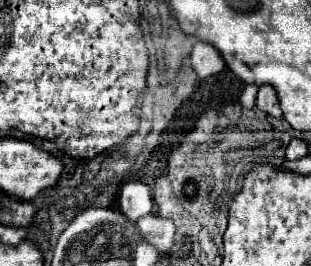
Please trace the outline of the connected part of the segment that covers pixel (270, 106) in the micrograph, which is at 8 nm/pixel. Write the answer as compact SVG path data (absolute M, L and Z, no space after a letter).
M262 86L258 90L256 106L258 106L258 110L262 110L274 118L282 118L282 110L280 110L280 104L278 104L278 98L276 98L276 92L272 90L272 86Z

